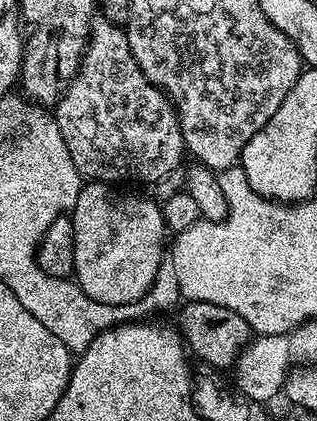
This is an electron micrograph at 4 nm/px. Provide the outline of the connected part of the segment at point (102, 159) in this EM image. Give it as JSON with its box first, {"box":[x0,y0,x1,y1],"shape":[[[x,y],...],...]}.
{"box":[54,16,186,184],"shape":[[[100,16],[92,23],[92,32],[88,36],[88,48],[84,52],[84,58],[80,61],[80,70],[72,77],[72,83],[60,96],[59,102],[54,106],[54,117],[58,128],[62,132],[62,140],[66,140],[66,148],[70,152],[70,160],[74,160],[74,168],[78,168],[81,179],[107,182],[109,184],[128,184],[124,182],[160,182],[180,162],[180,157],[185,157],[186,147],[184,137],[180,131],[180,121],[176,118],[175,109],[164,91],[149,82],[140,66],[132,58],[128,35],[117,23],[109,22],[107,18]]]}

